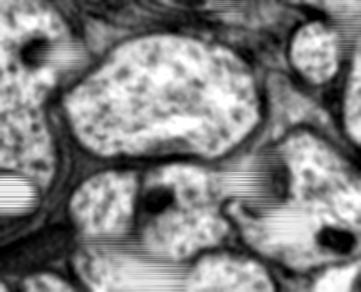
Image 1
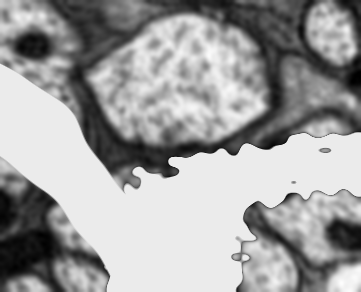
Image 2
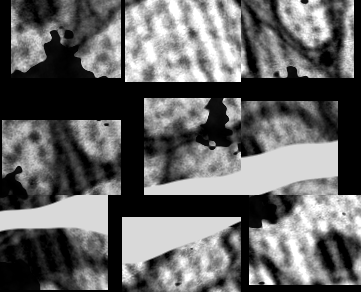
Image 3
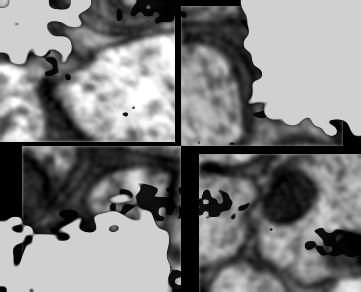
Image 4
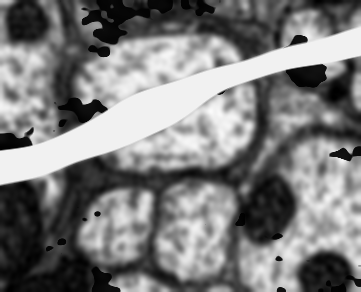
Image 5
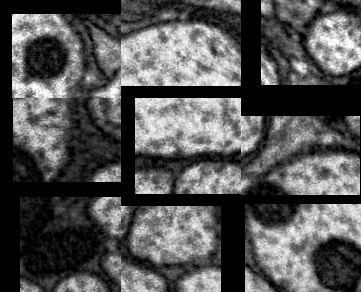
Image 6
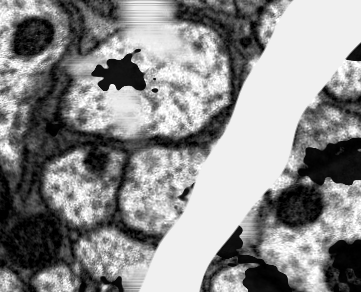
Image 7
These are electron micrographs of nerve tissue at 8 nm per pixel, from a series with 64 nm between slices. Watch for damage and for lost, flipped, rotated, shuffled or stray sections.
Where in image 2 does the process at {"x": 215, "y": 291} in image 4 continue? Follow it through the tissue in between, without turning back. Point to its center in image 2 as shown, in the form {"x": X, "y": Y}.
{"x": 261, "y": 264}

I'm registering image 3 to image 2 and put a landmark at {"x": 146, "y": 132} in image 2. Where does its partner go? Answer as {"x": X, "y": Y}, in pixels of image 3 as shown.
{"x": 152, "y": 126}

